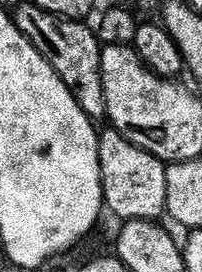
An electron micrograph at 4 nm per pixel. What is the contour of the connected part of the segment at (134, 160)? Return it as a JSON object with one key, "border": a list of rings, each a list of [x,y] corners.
{"border":[[[110,128],[98,131],[97,160],[101,172],[103,205],[119,217],[158,219],[164,213],[166,165],[157,156],[137,148],[121,132]]]}

